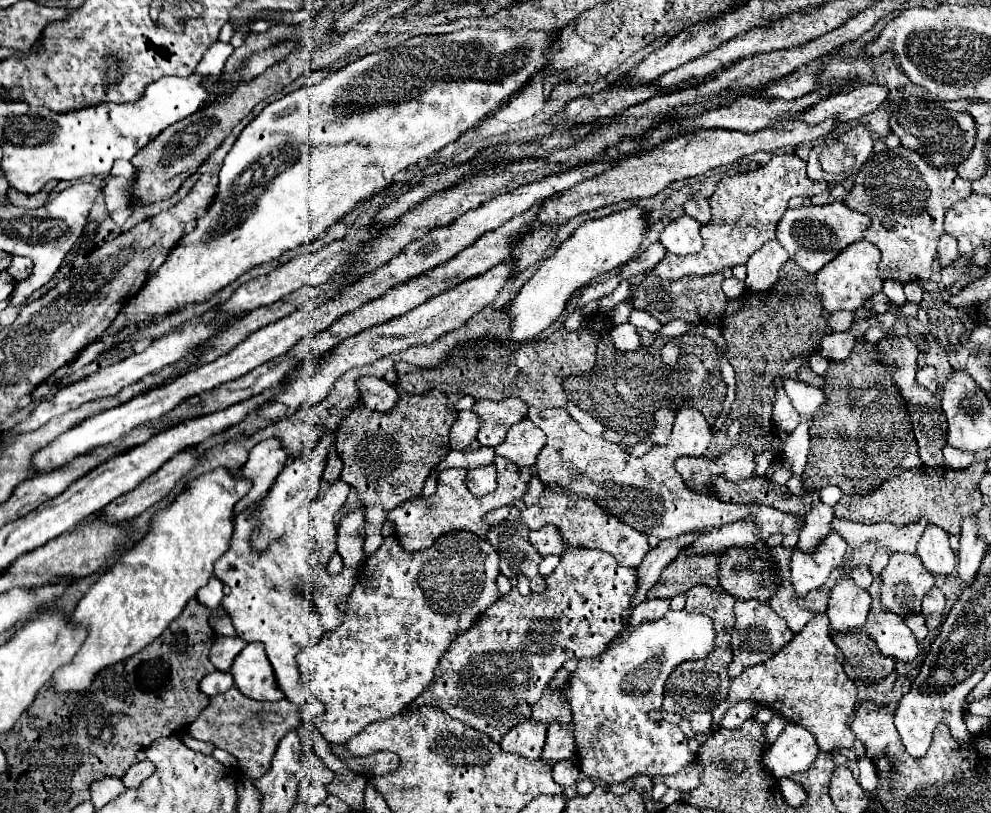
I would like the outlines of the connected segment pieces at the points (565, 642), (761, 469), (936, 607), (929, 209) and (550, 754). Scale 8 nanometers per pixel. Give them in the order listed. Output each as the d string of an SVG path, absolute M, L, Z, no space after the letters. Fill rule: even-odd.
M568 549L562 553L562 559L560 559L560 565L556 567L556 573L548 575L546 577L546 593L540 593L540 595L520 595L520 591L516 587L512 587L512 591L508 595L502 595L496 603L492 603L486 613L478 619L478 623L474 627L470 627L470 631L458 635L450 647L446 649L446 653L440 657L438 661L438 667L434 671L434 679L432 683L428 685L428 689L422 691L422 695L416 697L416 701L412 701L404 711L402 715L408 715L416 709L420 709L422 705L436 705L440 707L442 711L446 711L452 719L458 719L478 731L484 731L488 733L490 737L494 737L494 741L500 741L514 725L526 721L532 717L532 705L538 701L538 697L542 695L542 689L544 685L554 677L554 673L568 661L568 659L580 659L580 657L598 657L602 653L602 649L606 649L606 645L622 631L622 617L626 615L626 605L630 603L630 597L634 595L634 569L626 569L622 565L618 565L618 561L614 561L612 555L604 553L604 551L598 551L598 549Z
M764 451L764 453L758 453L756 455L756 477L762 477L762 475L766 475L766 469L770 467L770 463L772 463L772 453L770 451Z
M938 587L930 589L930 593L924 597L922 615L924 615L926 625L928 625L930 631L940 629L940 625L944 623L944 605L946 605L944 593Z
M896 147L868 157L856 175L850 193L844 197L844 205L872 219L864 239L874 243L882 253L882 261L878 265L882 281L890 279L908 283L930 279L930 265L938 249L938 239L944 233L944 215L956 201L968 197L970 193L970 181L962 181L950 165L934 169L922 159L920 153ZM884 219L892 219L894 227L884 229Z
M574 721L570 723L550 723L548 737L542 751L542 759L554 763L562 759L576 759L576 739L574 739Z

